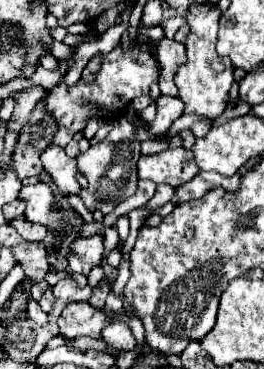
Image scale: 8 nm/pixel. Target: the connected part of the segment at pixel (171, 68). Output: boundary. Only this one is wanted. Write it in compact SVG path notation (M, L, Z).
M162 39L156 53L158 53L158 59L162 63L162 75L160 75L162 95L176 95L178 87L174 83L174 77L178 73L178 65L186 61L184 43L178 43L172 39Z

